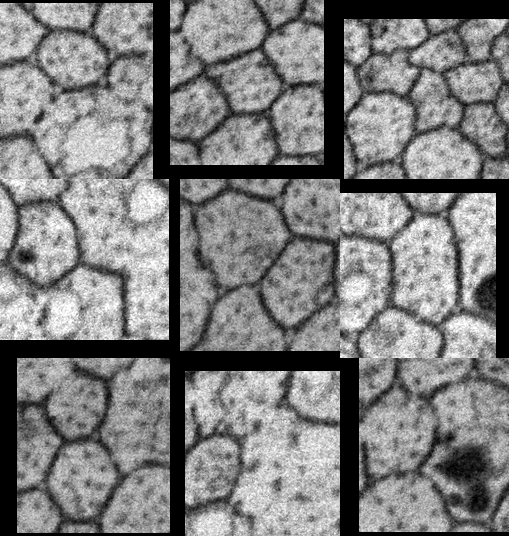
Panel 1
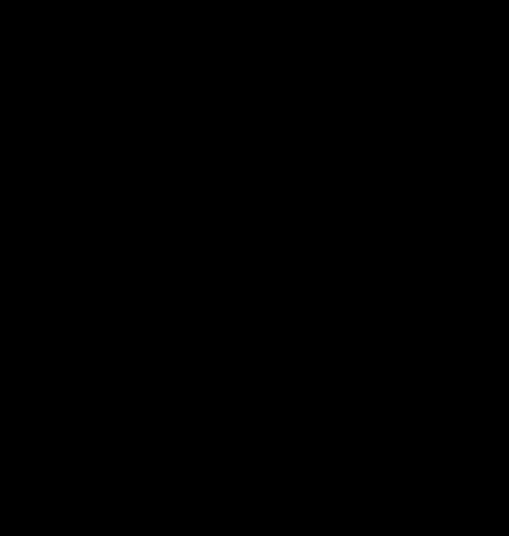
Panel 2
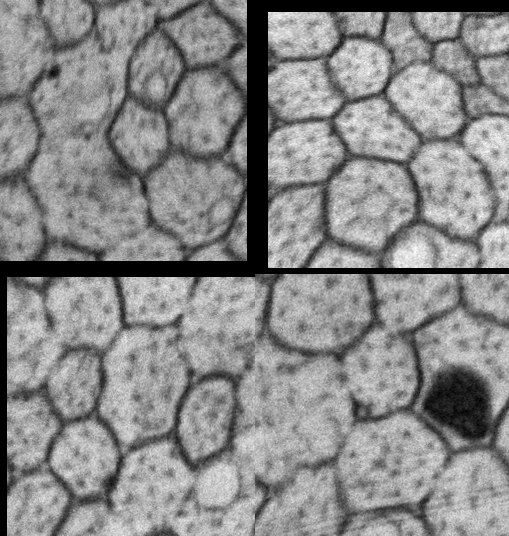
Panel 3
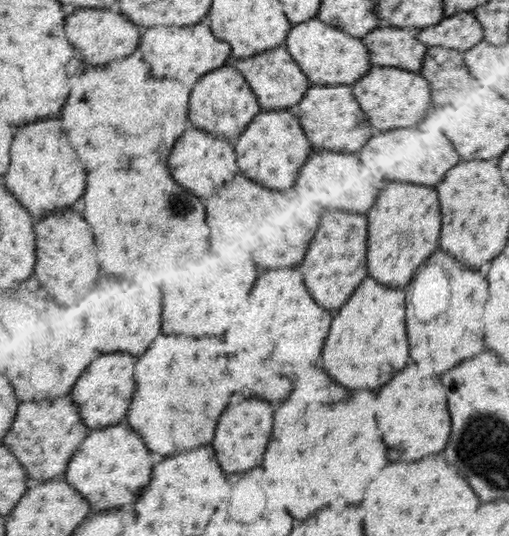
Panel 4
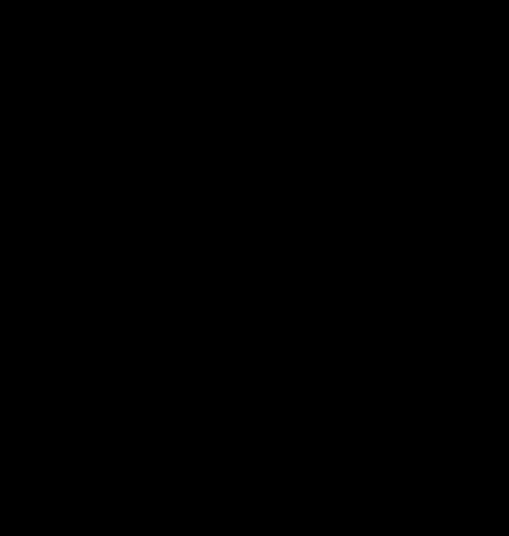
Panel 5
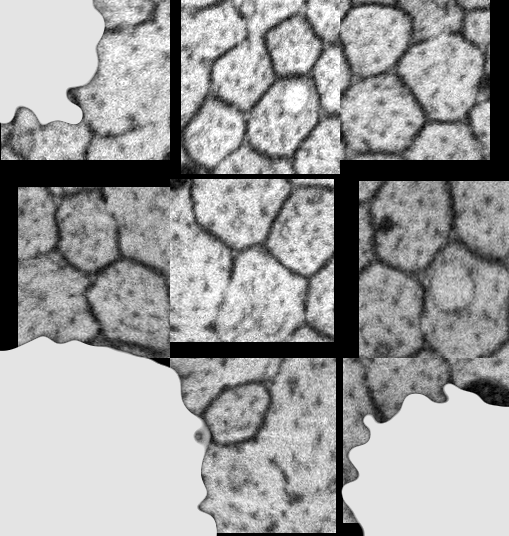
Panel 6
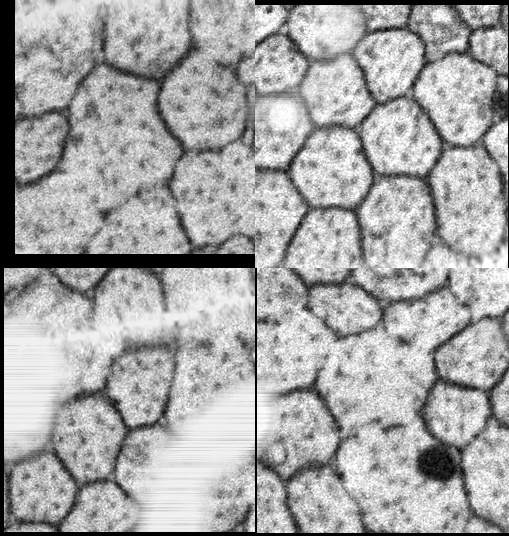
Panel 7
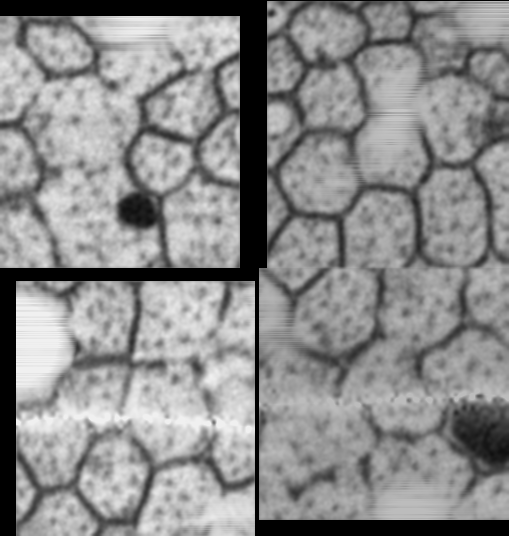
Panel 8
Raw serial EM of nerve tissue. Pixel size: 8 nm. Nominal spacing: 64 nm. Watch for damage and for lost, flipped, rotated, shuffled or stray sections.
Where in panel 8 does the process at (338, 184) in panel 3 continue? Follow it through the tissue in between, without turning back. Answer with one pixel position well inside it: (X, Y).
(381, 235)

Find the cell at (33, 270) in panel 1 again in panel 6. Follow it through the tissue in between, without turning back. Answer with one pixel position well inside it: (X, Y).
(87, 212)

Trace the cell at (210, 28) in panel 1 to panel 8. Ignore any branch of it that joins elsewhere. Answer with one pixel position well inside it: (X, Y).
(209, 26)

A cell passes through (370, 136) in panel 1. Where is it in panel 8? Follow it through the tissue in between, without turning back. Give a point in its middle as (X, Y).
(392, 71)

